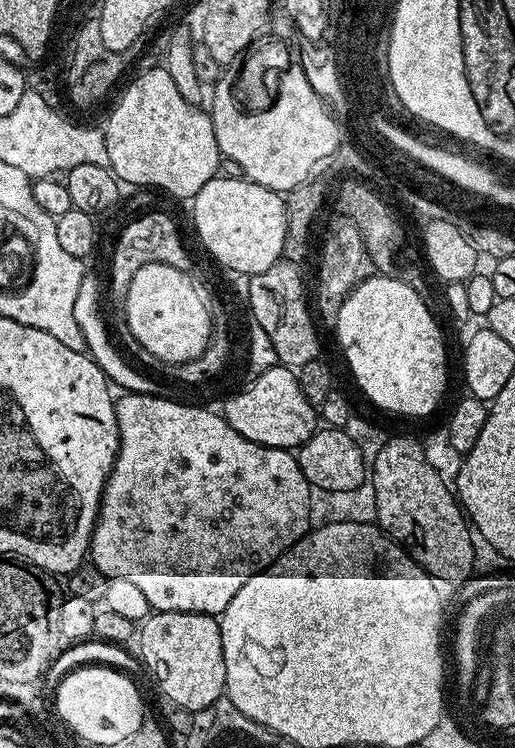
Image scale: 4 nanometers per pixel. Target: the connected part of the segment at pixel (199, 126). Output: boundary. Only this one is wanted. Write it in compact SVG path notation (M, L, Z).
M162 66L148 68L124 93L108 116L108 125L103 125L106 151L109 154L108 168L118 181L141 184L144 188L161 188L172 196L195 198L198 190L206 186L219 173L220 147L214 138L211 115L203 107L186 102L174 86L174 78Z

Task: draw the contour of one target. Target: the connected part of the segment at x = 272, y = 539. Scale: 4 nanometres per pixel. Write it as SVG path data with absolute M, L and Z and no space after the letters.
M129 392L115 401L116 426L120 436L120 447L116 451L116 460L112 464L112 469L108 471L108 480L104 483L104 492L100 495L100 508L96 513L96 524L92 527L90 562L109 580L127 578L133 586L139 586L152 612L204 612L208 616L219 617L220 613L226 610L226 606L230 606L230 598L234 598L234 594L238 594L238 590L242 590L242 586L246 586L246 582L250 582L254 573L265 571L278 557L283 556L289 548L293 548L310 531L310 525L313 523L310 514L310 498L312 497L313 487L308 484L307 478L303 476L303 472L299 468L297 457L289 449L271 448L270 446L262 446L258 442L250 442L246 438L242 438L242 434L238 434L238 430L234 430L234 426L227 424L219 411L211 412L208 408L195 408L192 404L179 404L176 400L167 400L165 396L164 394L148 395L146 393Z

